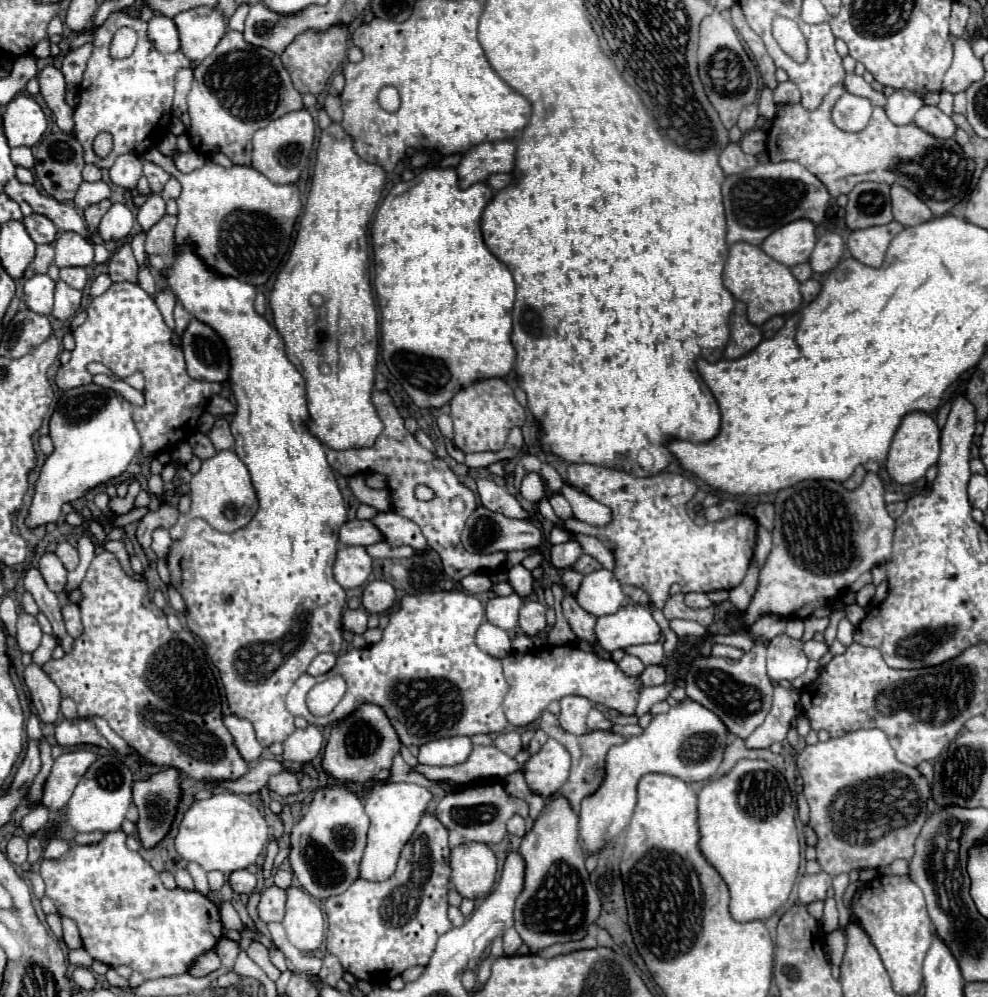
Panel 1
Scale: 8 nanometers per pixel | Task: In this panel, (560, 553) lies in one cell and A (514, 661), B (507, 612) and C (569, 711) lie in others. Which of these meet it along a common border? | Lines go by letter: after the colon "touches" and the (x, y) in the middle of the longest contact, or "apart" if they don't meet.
A: apart
B: apart
C: apart

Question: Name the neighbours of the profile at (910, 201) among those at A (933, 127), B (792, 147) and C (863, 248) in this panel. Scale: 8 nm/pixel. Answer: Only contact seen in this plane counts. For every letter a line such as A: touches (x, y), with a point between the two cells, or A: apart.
A: apart
B: touches (917, 197)
C: touches (899, 223)

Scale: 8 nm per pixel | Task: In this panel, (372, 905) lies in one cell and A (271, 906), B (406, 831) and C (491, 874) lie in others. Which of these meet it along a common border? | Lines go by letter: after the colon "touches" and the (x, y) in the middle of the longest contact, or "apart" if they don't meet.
A: apart
B: touches (398, 857)
C: touches (450, 868)

